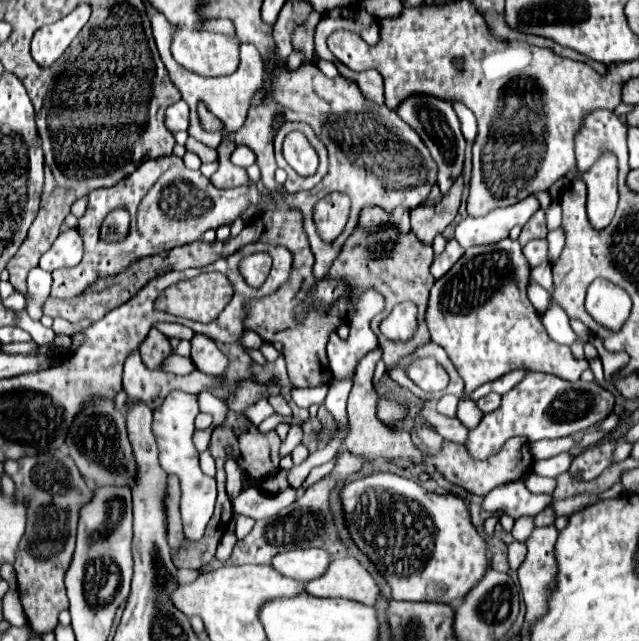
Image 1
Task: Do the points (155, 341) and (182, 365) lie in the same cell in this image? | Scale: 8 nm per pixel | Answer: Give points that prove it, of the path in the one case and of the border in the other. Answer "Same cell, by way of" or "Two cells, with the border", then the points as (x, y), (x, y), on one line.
Two cells, with the border (159, 370), (161, 364), (163, 364), (163, 362), (171, 355)

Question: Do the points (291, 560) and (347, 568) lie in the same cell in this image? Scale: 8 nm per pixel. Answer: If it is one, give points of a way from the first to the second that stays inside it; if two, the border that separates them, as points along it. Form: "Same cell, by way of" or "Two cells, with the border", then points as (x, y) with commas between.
Two cells, with the border (305, 584), (324, 575), (334, 556)

